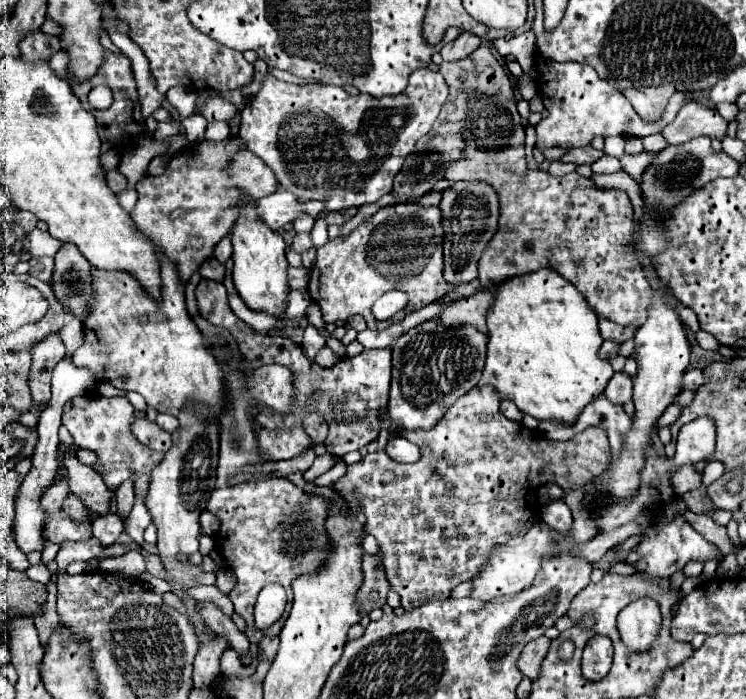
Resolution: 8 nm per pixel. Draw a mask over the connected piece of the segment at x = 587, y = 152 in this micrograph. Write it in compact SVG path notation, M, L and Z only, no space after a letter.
M583 146L583 148L567 150L559 160L561 162L573 162L573 164L593 164L601 156L603 156L601 150L595 150L593 146Z

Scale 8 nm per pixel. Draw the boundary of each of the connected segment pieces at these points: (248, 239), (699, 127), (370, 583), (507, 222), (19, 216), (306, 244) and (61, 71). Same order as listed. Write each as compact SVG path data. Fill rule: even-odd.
M245 202L239 206L239 218L231 230L233 242L233 282L243 298L243 302L255 310L265 312L273 318L281 318L287 308L289 298L289 284L287 284L287 258L285 258L285 242L279 232L269 230L257 216L255 216L255 202Z
M685 104L677 118L665 126L661 132L669 144L685 144L685 140L697 138L697 136L709 136L711 140L723 140L727 136L727 120L711 108L703 104Z
M369 554L363 556L363 572L365 572L365 580L363 580L363 586L359 590L359 602L361 602L361 606L363 606L365 614L367 614L373 608L381 608L385 604L385 598L387 598L387 592L389 592L391 586L387 582L387 578L385 578L383 566L377 562L375 556L369 556ZM371 590L377 590L377 600L363 602L363 596L367 598L367 594Z
M487 46L477 48L469 58L457 62L443 62L439 72L447 80L449 98L443 104L443 110L433 124L429 134L447 134L463 132L465 136L465 158L449 164L445 168L447 180L479 180L489 186L499 196L501 216L499 226L491 242L479 260L479 282L483 288L495 288L509 280L511 276L523 276L535 272L543 266L557 270L565 280L575 284L575 288L587 298L589 306L617 324L643 324L647 320L649 300L653 300L653 290L643 274L643 268L633 260L633 206L627 192L621 190L601 190L593 184L591 178L579 176L577 172L565 174L561 178L551 176L549 172L531 170L525 160L525 132L521 126L521 116L517 112L517 100L513 86L491 54Z
M19 210L19 212L15 214L15 224L17 224L17 226L21 226L21 228L23 228L23 232L25 232L25 234L23 234L23 238L27 238L27 234L29 234L31 230L35 230L35 228L37 228L37 222L39 222L39 220L37 220L37 216L35 216L35 214L31 214L31 212L21 212L21 210Z
M305 232L305 234L297 234L297 236L295 236L295 240L293 240L293 244L291 244L291 248L293 248L295 252L299 252L299 254L303 254L303 252L311 250L311 248L313 248L311 234L309 234L309 232Z
M59 50L57 54L53 54L53 56L51 56L49 66L53 68L53 74L57 74L57 76L65 78L65 76L67 76L67 62L69 62L69 56L67 56L63 50Z

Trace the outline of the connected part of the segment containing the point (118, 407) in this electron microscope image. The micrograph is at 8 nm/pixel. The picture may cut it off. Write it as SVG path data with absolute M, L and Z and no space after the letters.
M83 394L71 400L71 410L63 416L63 425L71 432L78 447L97 454L95 472L101 474L105 486L115 492L125 480L137 480L141 474L147 474L161 462L165 452L151 450L143 446L133 434L131 424L135 420L135 408L127 398L105 398L101 394Z

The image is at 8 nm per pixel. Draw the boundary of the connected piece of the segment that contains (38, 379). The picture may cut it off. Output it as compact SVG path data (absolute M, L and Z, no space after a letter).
M49 334L45 340L37 342L31 348L31 372L29 372L29 388L35 404L47 404L51 398L51 372L57 362L65 354L65 344L61 344L61 336Z

